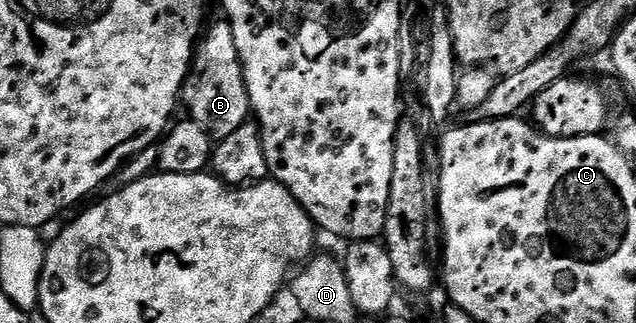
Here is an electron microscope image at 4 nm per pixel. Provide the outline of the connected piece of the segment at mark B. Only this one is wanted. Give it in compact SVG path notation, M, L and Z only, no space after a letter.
M226 20L213 23L211 31L208 34L206 31L202 39L201 54L202 50L204 66L199 74L199 83L195 86L195 95L191 98L189 118L201 124L212 139L218 140L229 136L229 132L237 132L237 128L252 117L249 92L243 79L243 65L237 52L237 40L233 40L231 23Z

